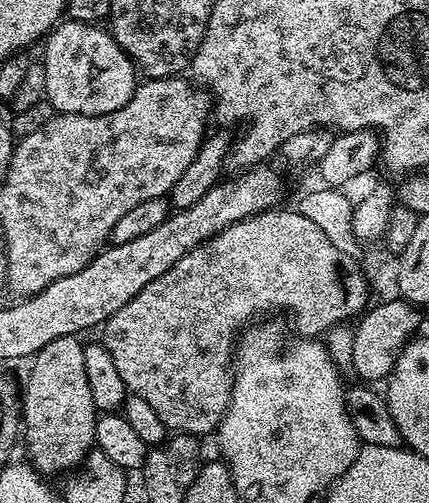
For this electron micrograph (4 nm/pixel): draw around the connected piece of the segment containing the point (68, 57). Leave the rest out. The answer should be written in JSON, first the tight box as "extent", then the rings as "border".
{"extent":[43,18,139,116],"border":[[[65,18],[45,37],[43,47],[45,96],[58,113],[98,116],[127,106],[139,83],[139,73],[112,31]]]}

